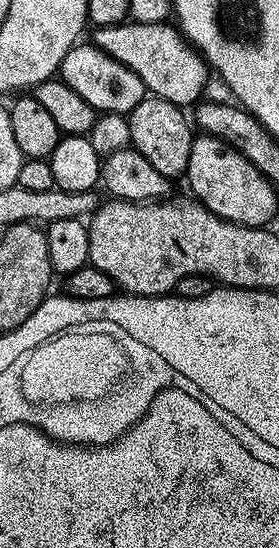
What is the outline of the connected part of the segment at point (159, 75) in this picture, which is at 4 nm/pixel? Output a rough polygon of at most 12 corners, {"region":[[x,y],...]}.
{"region":[[172,22],[98,27],[150,96],[192,108],[211,68]]}

